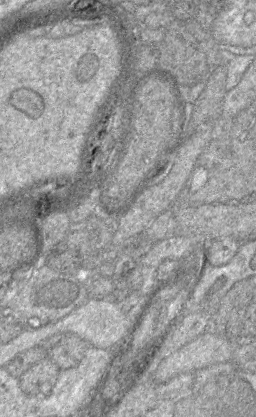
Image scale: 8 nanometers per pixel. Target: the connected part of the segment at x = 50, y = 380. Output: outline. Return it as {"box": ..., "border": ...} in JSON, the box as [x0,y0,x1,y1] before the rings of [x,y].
{"box":[20,357,60,395],"border":[[[48,357],[20,377],[20,386],[29,395],[51,394],[59,373],[60,367]]]}

